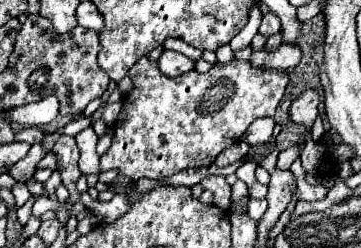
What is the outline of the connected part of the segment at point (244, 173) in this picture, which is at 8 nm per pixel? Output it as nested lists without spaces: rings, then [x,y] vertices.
[[[245,162],[235,174],[237,174],[239,180],[245,180],[247,186],[251,188],[251,186],[257,182],[257,178],[255,178],[255,168],[257,168],[257,166],[253,166],[253,162]]]

